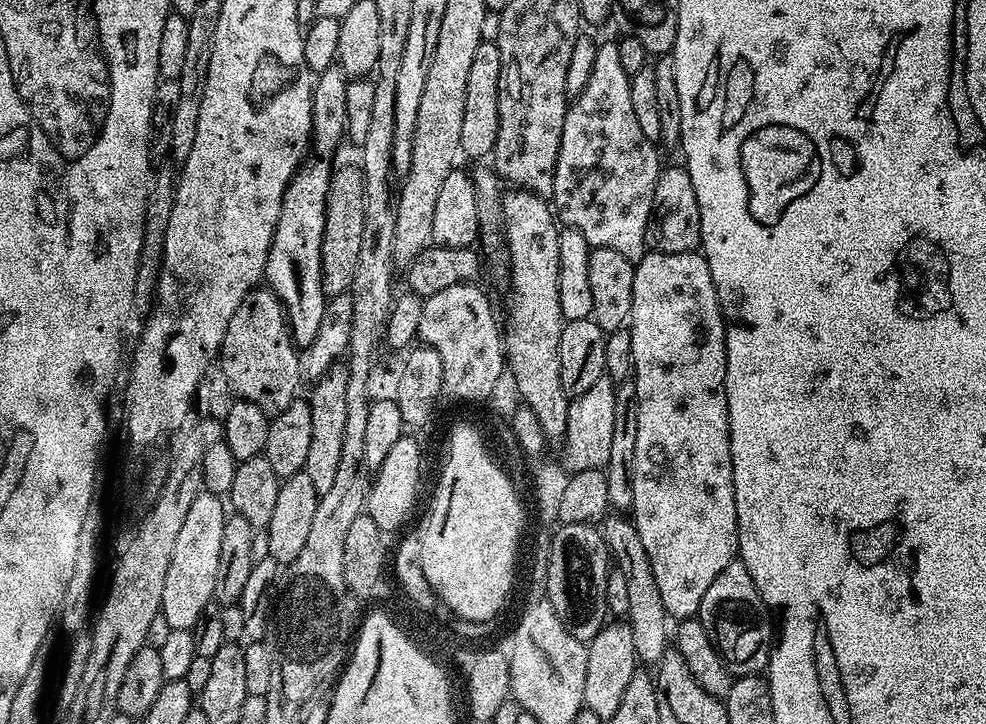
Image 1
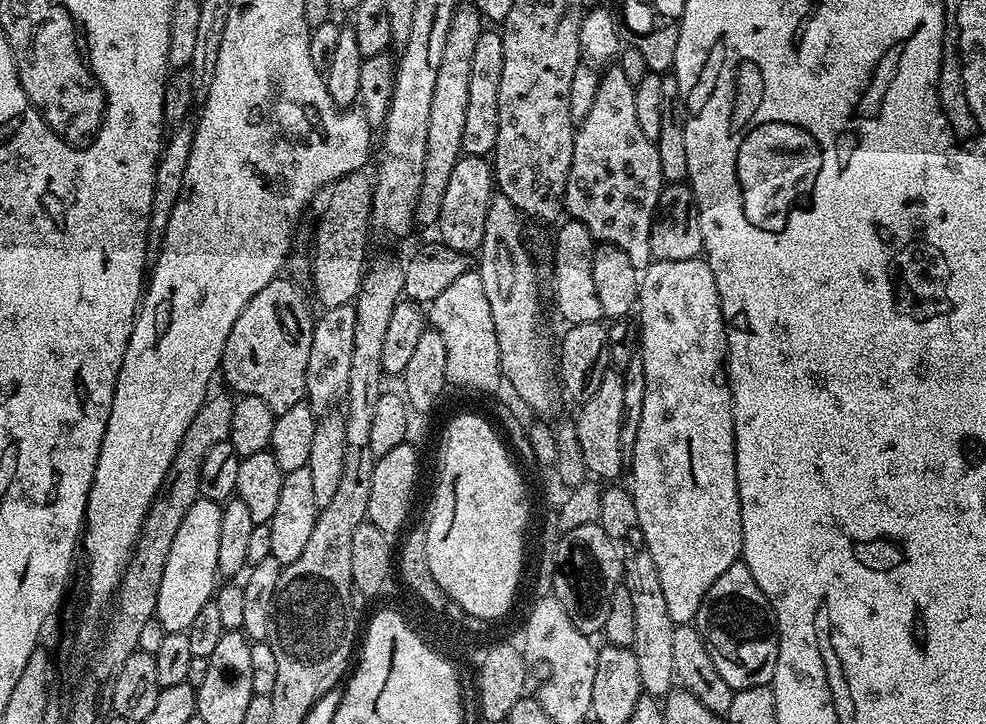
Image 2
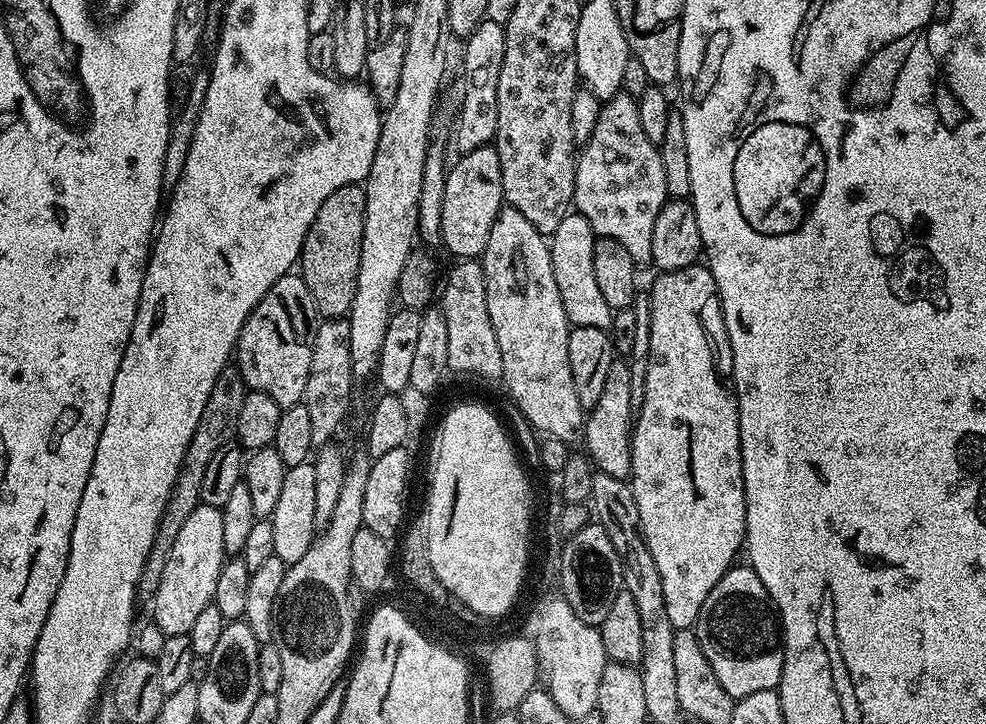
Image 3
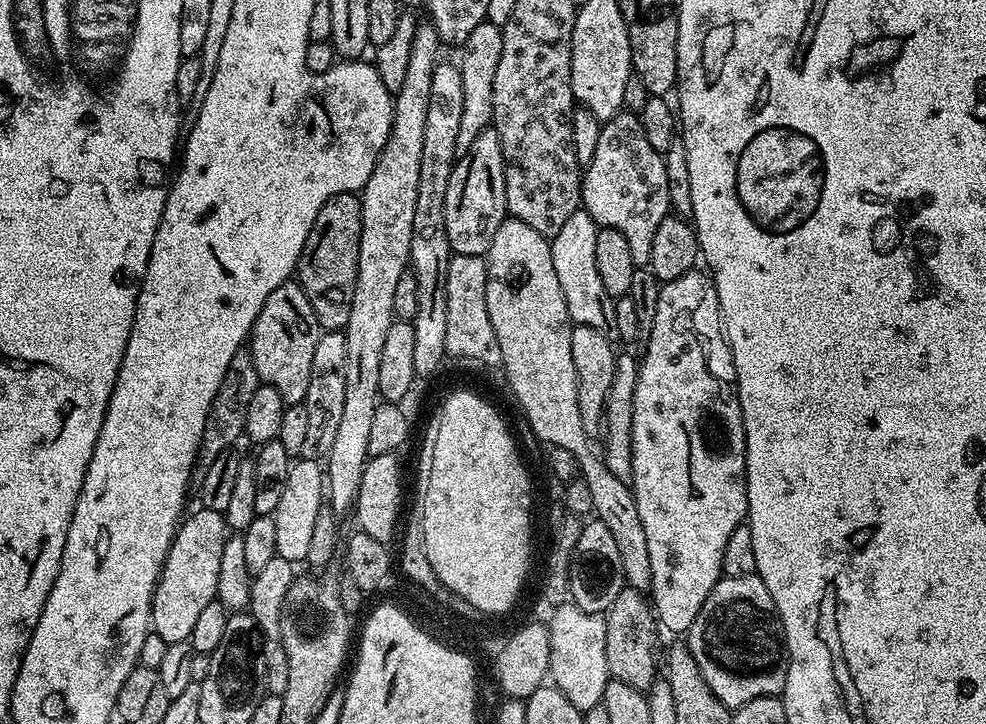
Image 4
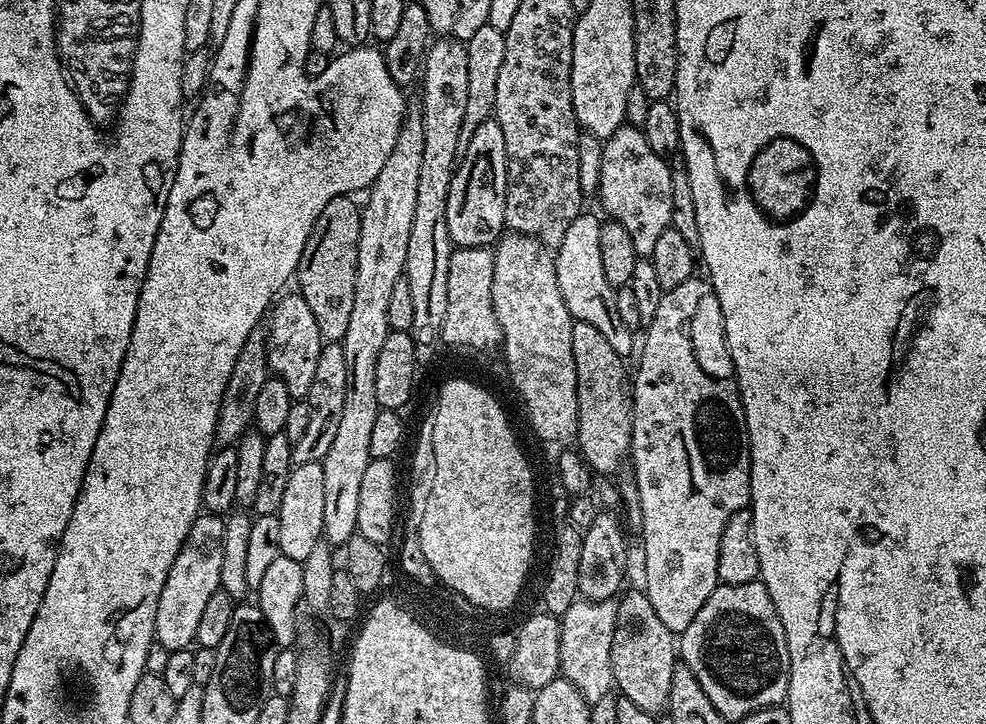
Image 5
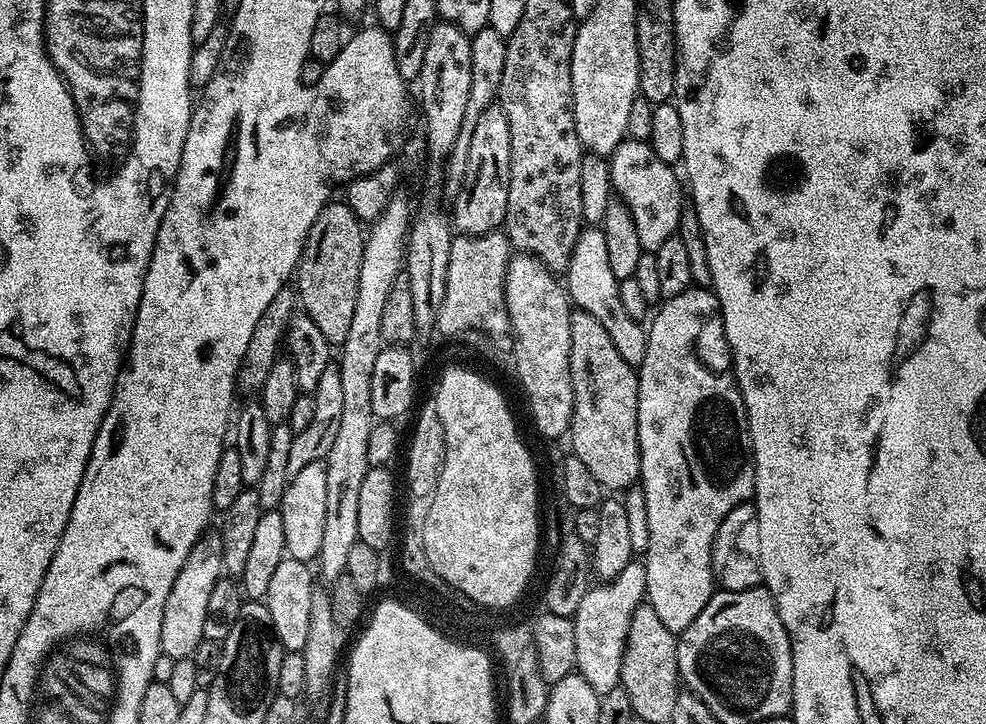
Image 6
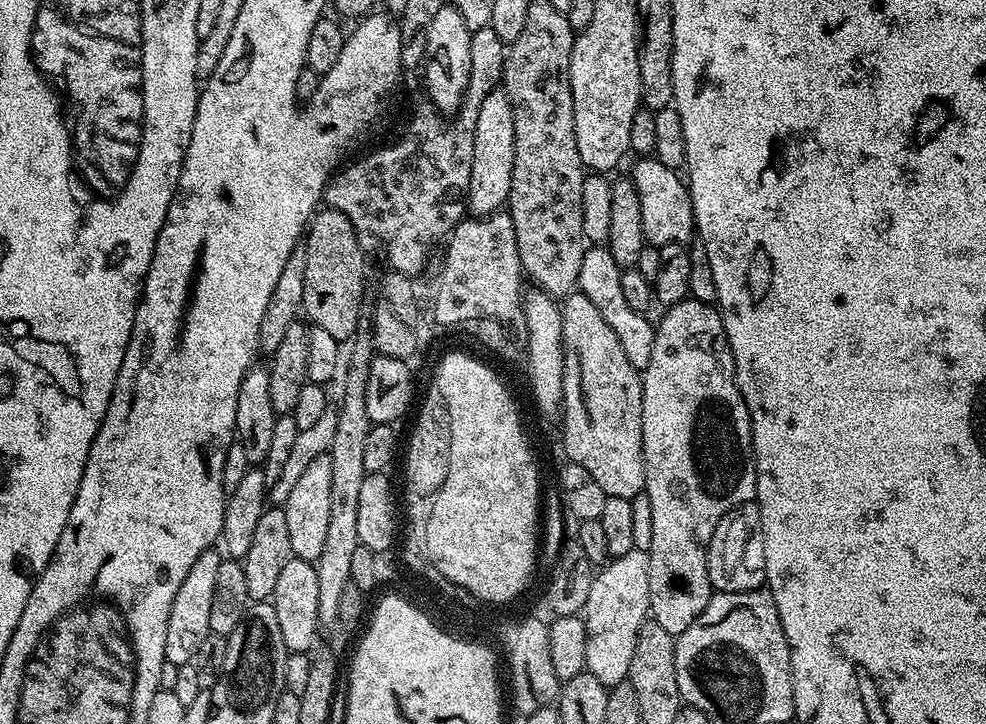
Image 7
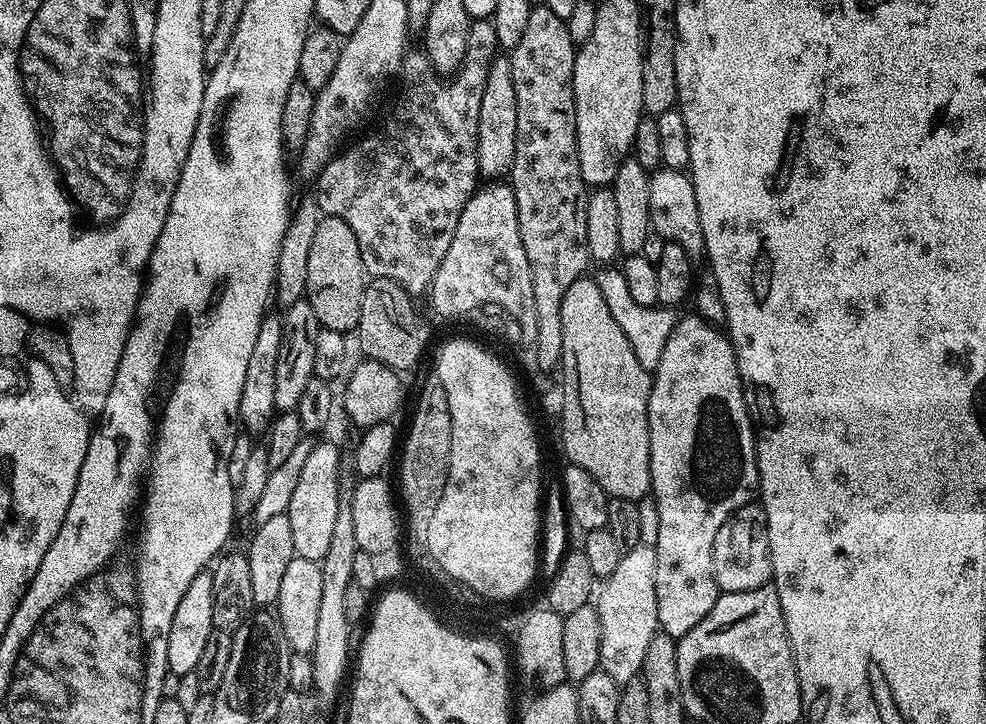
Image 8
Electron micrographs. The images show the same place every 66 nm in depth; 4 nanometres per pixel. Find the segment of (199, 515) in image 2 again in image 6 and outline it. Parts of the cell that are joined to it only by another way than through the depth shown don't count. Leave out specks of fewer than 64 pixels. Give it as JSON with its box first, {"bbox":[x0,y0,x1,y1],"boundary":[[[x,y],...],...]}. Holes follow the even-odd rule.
{"bbox":[161,530,223,660],"boundary":[[[209,530],[194,542],[190,554],[186,554],[186,562],[182,562],[182,570],[178,570],[178,578],[174,578],[174,586],[170,586],[170,598],[166,598],[166,610],[162,610],[161,653],[172,660],[187,660],[204,641],[202,625],[206,619],[206,606],[214,582],[220,580],[223,572],[222,538],[219,531]]]}

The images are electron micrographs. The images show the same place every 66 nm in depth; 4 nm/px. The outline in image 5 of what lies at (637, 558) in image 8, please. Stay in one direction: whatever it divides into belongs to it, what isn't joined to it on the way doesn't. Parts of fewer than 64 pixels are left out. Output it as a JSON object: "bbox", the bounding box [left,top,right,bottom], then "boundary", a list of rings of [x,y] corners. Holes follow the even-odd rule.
{"bbox":[560,598,616,706],"boundary":[[[577,598],[560,622],[560,676],[569,680],[591,706],[598,698],[606,698],[613,691],[610,646],[614,640],[616,603],[611,600]]]}

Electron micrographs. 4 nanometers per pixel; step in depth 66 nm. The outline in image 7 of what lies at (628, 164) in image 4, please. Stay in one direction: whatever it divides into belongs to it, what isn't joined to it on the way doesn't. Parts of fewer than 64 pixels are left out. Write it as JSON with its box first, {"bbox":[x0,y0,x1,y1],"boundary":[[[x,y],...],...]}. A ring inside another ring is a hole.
{"bbox":[576,158,696,369],"boundary":[[[640,158],[635,162],[637,164],[633,166],[630,178],[638,190],[638,203],[642,206],[642,230],[645,241],[653,246],[662,244],[687,245],[696,232],[696,219],[692,209],[692,195],[688,193],[687,183],[682,179],[681,173],[675,168],[662,166],[662,162],[658,162],[655,158]],[[592,246],[587,249],[584,253],[584,257],[582,258],[582,270],[578,270],[578,278],[576,279],[578,285],[578,291],[582,294],[586,294],[586,298],[590,298],[590,302],[594,302],[594,306],[598,306],[598,310],[602,314],[602,318],[606,318],[606,323],[614,329],[614,334],[618,334],[618,342],[622,342],[622,351],[625,352],[626,358],[630,358],[630,366],[634,366],[635,368],[644,369],[646,365],[650,362],[650,352],[652,350],[652,336],[654,333],[654,324],[653,321],[648,321],[649,318],[645,313],[635,312],[634,310],[630,310],[630,306],[626,303],[626,298],[622,295],[622,278],[620,277],[620,272],[616,267],[616,263],[614,262],[614,258],[610,253],[608,253],[607,247],[604,246]]]}

